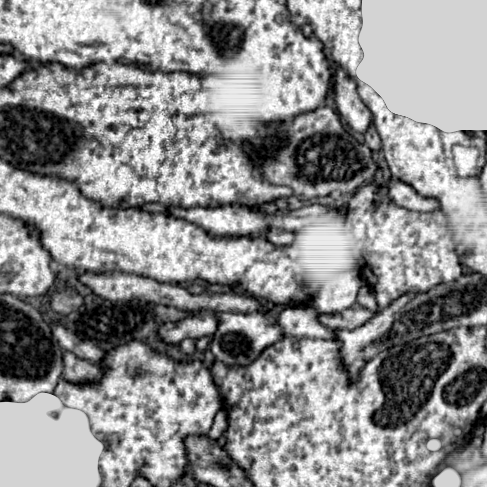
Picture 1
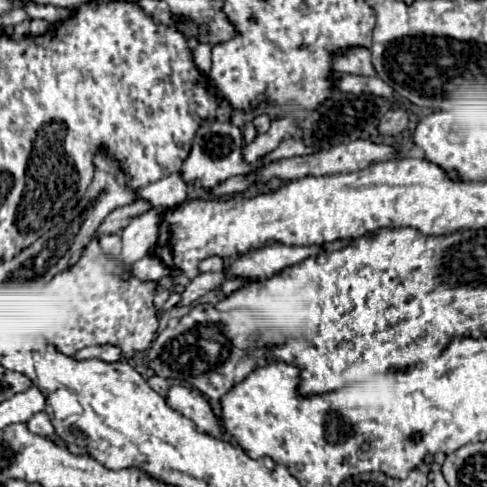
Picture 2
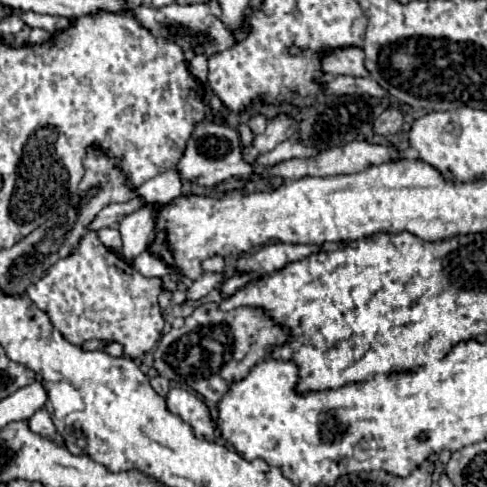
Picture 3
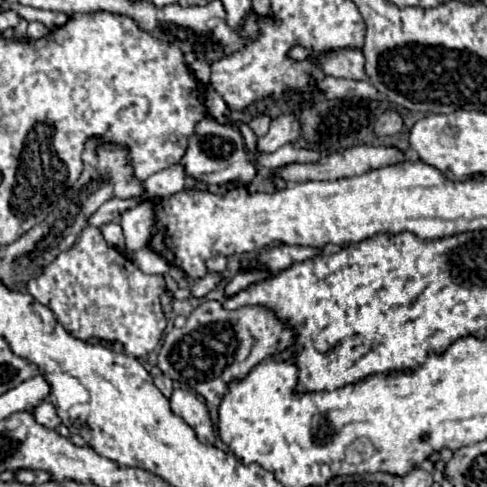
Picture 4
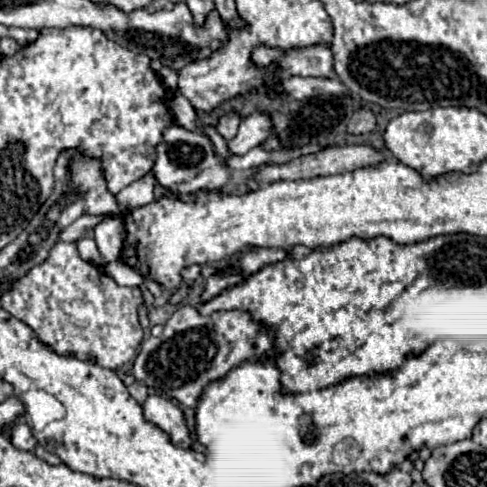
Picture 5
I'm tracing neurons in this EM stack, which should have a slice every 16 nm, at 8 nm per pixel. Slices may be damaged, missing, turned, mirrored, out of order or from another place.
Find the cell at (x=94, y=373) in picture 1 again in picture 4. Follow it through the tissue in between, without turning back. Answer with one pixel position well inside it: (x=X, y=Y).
(x=346, y=64)

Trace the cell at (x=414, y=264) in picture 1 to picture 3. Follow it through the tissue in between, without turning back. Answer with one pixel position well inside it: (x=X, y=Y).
(x=94, y=294)

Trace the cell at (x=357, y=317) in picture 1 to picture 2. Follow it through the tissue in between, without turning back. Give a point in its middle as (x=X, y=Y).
(x=121, y=218)

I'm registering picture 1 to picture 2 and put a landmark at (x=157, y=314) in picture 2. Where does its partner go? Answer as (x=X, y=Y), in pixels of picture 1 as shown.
(x=345, y=209)

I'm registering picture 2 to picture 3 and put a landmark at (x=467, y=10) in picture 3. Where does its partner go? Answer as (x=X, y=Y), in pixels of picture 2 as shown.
(x=470, y=9)

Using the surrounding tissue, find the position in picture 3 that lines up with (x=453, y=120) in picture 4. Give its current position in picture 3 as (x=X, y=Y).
(x=456, y=117)

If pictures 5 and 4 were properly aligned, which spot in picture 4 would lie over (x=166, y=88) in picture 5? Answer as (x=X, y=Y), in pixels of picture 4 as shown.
(x=198, y=82)

